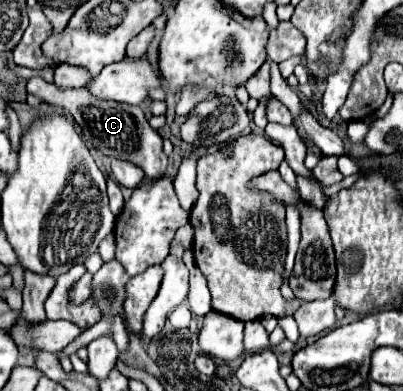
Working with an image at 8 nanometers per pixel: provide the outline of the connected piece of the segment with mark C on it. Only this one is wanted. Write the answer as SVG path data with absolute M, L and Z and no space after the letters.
M34 76L26 82L26 92L36 94L44 98L50 106L58 108L62 114L70 114L92 146L102 152L108 158L118 158L118 160L128 160L136 164L138 168L144 170L146 180L154 182L160 176L166 174L168 168L168 158L162 150L162 138L160 134L148 124L144 112L138 106L130 104L120 104L120 102L108 102L108 100L98 100L88 94L86 88L76 88L76 90L60 90L54 84L46 84L40 76Z

